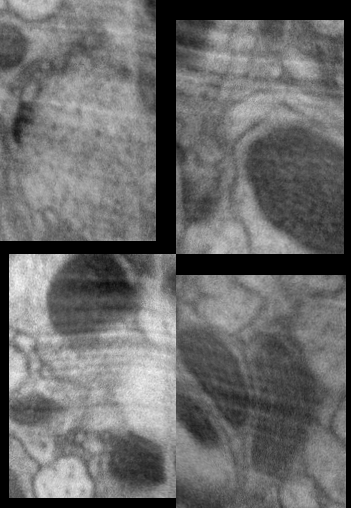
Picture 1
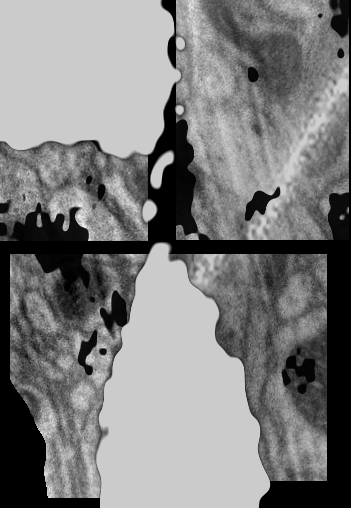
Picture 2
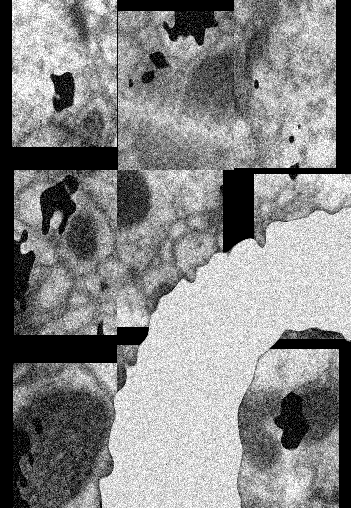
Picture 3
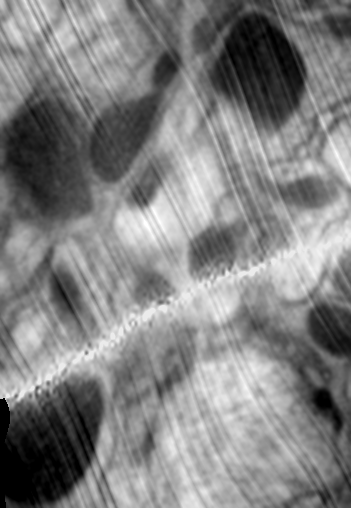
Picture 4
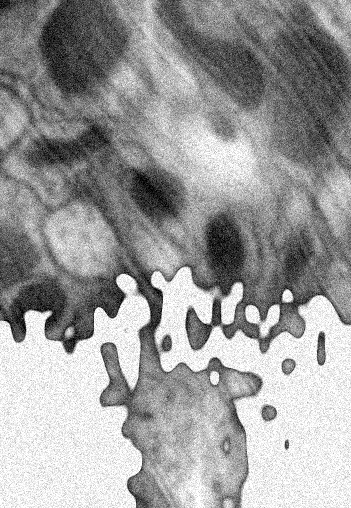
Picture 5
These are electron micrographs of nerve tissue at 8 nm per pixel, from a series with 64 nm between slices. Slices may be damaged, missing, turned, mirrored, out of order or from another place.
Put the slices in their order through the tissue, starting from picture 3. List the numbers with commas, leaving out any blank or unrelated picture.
3, 1, 4, 5, 2

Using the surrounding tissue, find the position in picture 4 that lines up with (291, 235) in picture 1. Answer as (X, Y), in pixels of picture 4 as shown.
(72, 484)

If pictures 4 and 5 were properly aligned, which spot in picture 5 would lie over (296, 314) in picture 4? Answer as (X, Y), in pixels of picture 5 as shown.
(80, 290)

